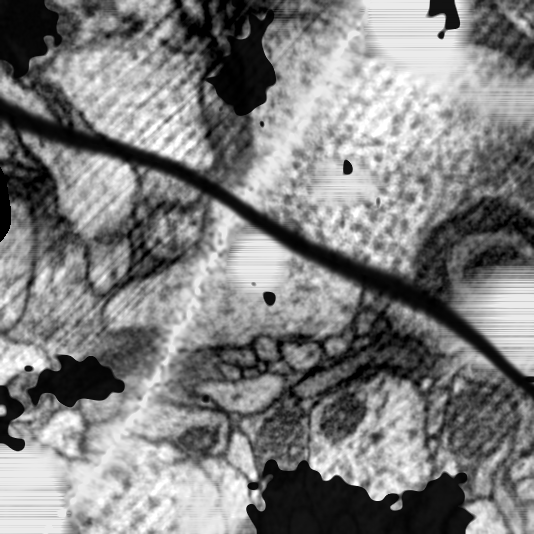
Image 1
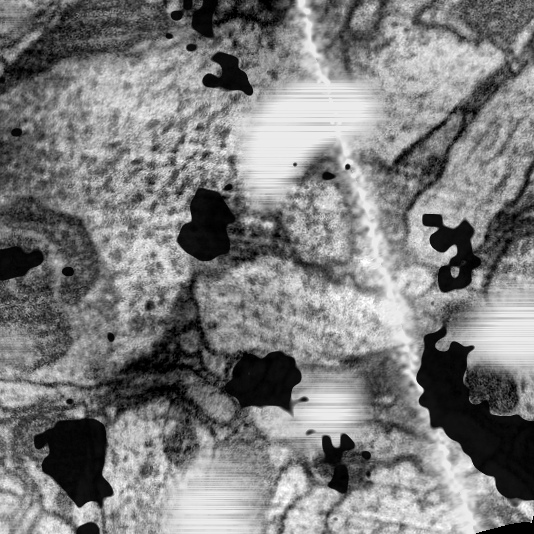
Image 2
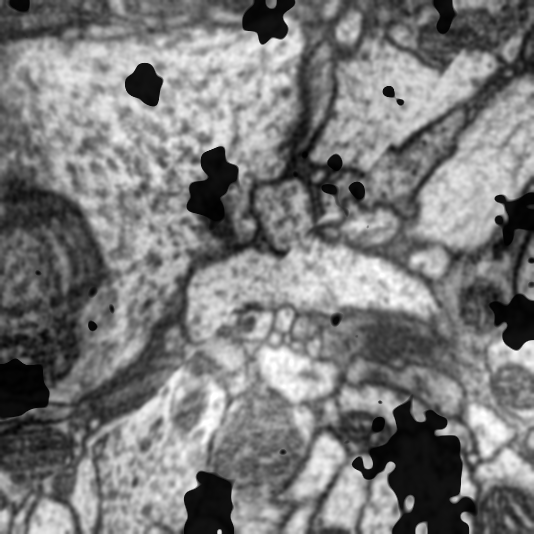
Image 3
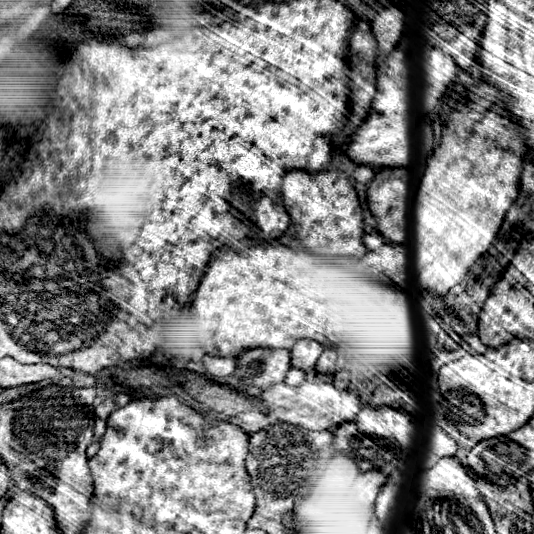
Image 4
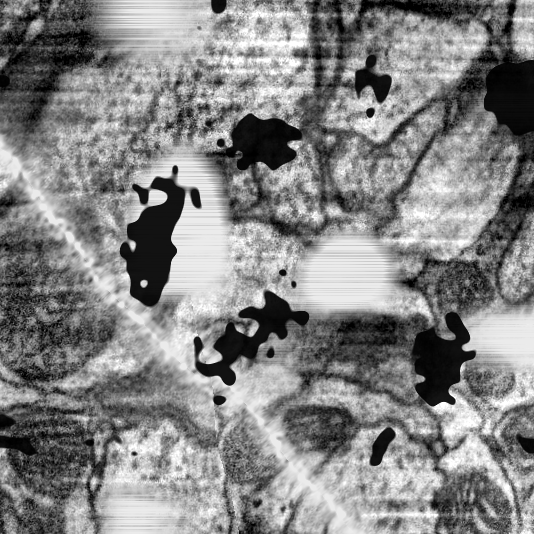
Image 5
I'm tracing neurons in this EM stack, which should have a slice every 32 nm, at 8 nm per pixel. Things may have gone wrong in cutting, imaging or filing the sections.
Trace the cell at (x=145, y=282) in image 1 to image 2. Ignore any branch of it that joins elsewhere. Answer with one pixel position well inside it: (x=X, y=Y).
(x=277, y=306)

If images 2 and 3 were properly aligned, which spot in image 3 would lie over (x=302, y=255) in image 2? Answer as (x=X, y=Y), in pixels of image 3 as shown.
(x=276, y=247)

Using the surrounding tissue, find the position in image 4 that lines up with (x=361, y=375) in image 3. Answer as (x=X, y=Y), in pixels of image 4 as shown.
(x=383, y=403)

